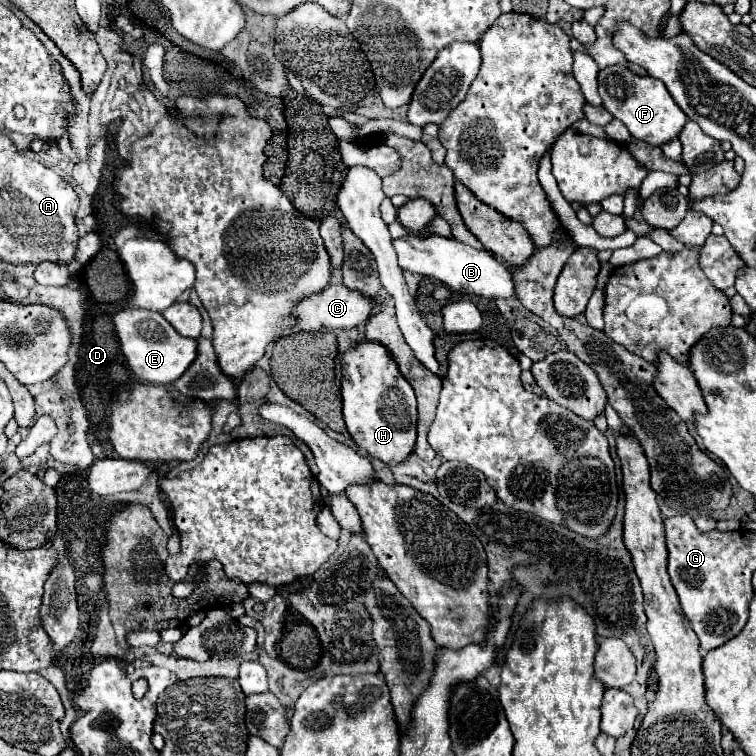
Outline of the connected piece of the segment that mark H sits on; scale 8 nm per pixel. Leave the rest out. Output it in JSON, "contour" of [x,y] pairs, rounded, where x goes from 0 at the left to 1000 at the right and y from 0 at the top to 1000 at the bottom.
{"contour":[[[476,452],[452,471],[452,545],[458,566],[487,603],[508,614],[534,611],[550,590],[550,524],[545,511],[526,492],[516,466],[503,455]]]}

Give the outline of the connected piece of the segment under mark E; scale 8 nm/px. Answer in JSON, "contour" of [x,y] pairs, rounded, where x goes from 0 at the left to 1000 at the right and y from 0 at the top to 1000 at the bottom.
{"contour":[[[164,407],[153,413],[148,423],[167,481],[172,492],[188,505],[198,505],[198,508],[230,505],[246,492],[246,487],[259,474],[259,450],[246,450],[235,444],[235,439],[217,423],[212,413],[188,410],[188,407],[177,407],[177,410]]]}

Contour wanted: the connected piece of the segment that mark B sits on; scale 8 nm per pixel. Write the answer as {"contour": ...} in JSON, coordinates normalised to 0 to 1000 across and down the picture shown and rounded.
{"contour":[[[537,310],[521,317],[521,331],[526,336],[526,352],[540,360],[553,360],[556,365],[571,365],[593,378],[603,389],[632,389],[643,394],[672,394],[680,392],[680,376],[675,360],[646,333],[622,328],[601,315],[585,315],[577,310]]]}

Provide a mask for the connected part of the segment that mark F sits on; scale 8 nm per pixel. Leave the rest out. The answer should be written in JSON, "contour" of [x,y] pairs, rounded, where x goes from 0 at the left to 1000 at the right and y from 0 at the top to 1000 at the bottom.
{"contour":[[[815,85],[791,95],[791,122],[796,130],[796,140],[836,177],[836,183],[873,193],[876,188],[894,183],[907,164],[907,151],[897,143],[886,122],[878,116],[876,106],[862,101],[844,101],[831,87]]]}

